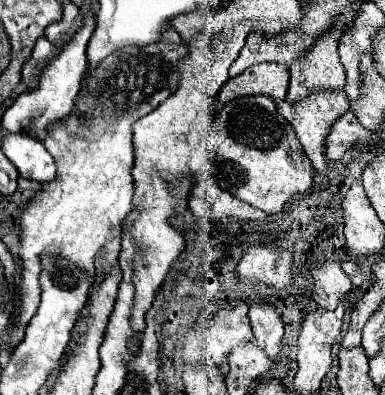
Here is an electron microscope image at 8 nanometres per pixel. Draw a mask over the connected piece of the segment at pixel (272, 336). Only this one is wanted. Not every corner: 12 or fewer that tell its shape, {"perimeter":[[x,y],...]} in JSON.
{"perimeter":[[251,297],[257,345],[275,363],[281,353],[281,315]]}

